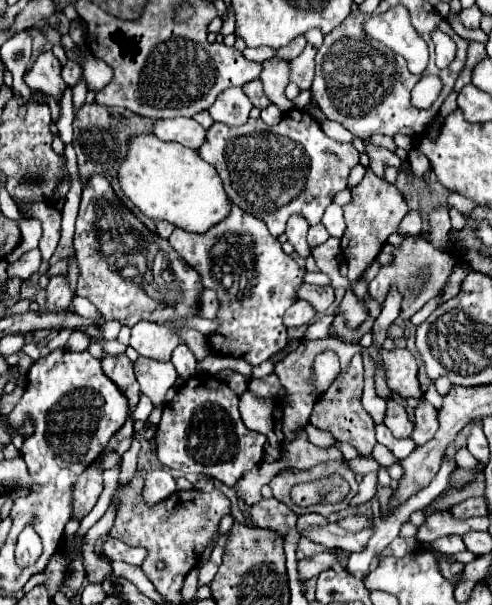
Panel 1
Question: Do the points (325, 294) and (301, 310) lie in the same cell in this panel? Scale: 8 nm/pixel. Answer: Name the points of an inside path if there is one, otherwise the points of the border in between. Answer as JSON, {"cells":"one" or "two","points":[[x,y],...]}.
{"cells":"two","points":[[297,299],[307,300],[314,307],[314,310],[316,310],[316,312],[320,316]]}

